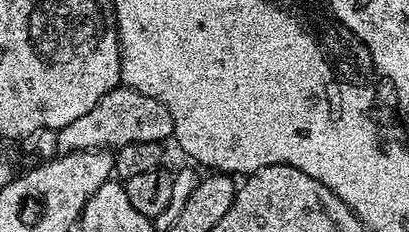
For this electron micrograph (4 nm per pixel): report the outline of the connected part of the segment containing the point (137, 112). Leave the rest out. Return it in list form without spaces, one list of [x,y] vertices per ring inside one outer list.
[[[119,85],[112,88],[84,117],[76,117],[72,125],[64,125],[56,133],[59,152],[68,151],[100,151],[117,149],[124,145],[132,145],[136,141],[152,141],[162,143],[169,140],[174,133],[172,113],[160,101],[152,97],[144,97],[144,93],[133,91],[131,87]]]

